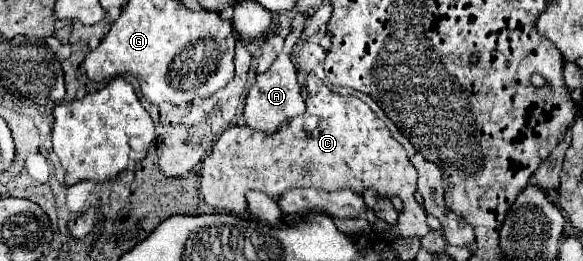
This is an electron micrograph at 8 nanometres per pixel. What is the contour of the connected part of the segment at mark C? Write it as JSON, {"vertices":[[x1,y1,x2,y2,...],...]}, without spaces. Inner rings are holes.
{"vertices":[[308,74,306,86,310,90,310,98,306,100,306,112,296,116,288,126,282,126,276,134,262,134,248,126,230,126,220,140,216,142,212,154,202,164,202,180,200,190,208,206,216,212,226,214,248,214,246,206,246,190,258,190,272,198,282,196,292,188,320,188,326,192,334,190,352,190,356,194,364,194,366,190,374,190,378,198,394,198,398,196,404,204,404,228,396,230,396,236,386,236,386,240,400,236,424,236,430,232,426,224,424,208,414,200,416,192,416,170,408,162,404,146,390,136,388,126,356,96,340,94,322,84,322,80]]}

